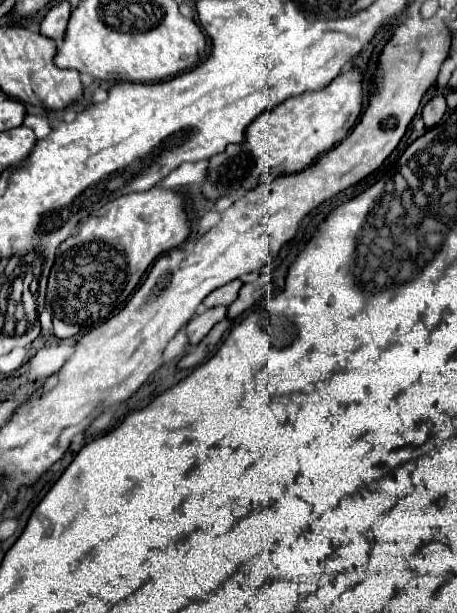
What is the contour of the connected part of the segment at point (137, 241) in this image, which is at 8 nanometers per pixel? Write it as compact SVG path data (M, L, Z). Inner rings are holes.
M160 187L122 195L104 205L98 215L80 221L80 231L60 245L48 279L46 307L52 313L54 335L58 339L72 339L116 315L150 263L178 247L188 233L182 195Z

